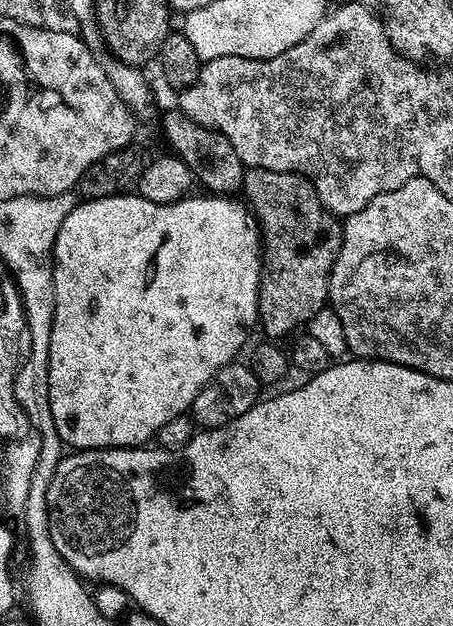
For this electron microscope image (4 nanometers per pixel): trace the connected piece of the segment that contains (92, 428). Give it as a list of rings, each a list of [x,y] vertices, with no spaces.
[[[136,193],[103,197],[102,199],[86,199],[78,202],[77,206],[71,209],[71,213],[67,213],[67,217],[53,242],[53,257],[51,260],[53,265],[53,324],[47,328],[47,366],[45,368],[45,386],[49,392],[47,415],[55,421],[57,436],[61,438],[61,442],[66,448],[76,449],[77,451],[95,451],[110,447],[139,447],[148,444],[163,424],[175,417],[186,414],[192,408],[195,397],[199,397],[199,393],[203,388],[217,377],[219,369],[223,369],[228,363],[234,362],[240,356],[237,354],[240,353],[241,346],[248,341],[249,330],[258,326],[257,306],[261,300],[263,286],[263,234],[258,220],[255,218],[253,211],[240,198],[238,198],[239,200],[233,199],[237,197],[226,197],[221,193],[213,193],[208,197],[204,194],[201,194],[202,196],[196,195],[180,199],[174,203],[147,201]]]

